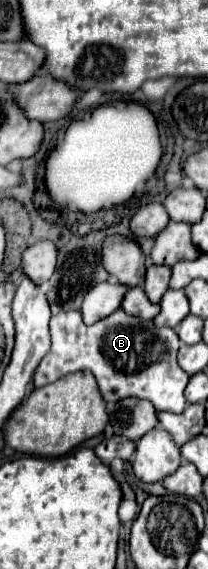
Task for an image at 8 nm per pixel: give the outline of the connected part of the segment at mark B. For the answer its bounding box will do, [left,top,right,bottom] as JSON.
[35,309,189,413]

